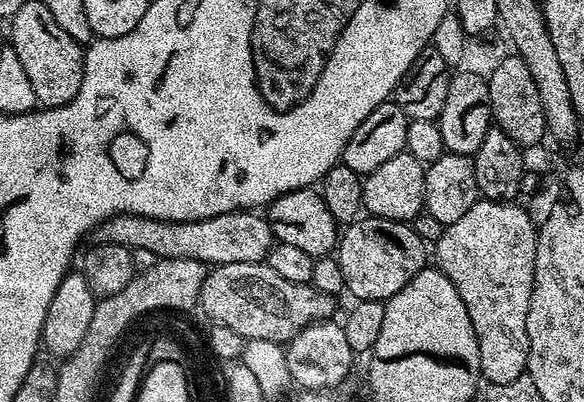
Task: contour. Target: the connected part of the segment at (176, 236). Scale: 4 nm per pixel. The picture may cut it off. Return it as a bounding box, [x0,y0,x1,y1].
[87,210,275,267]

